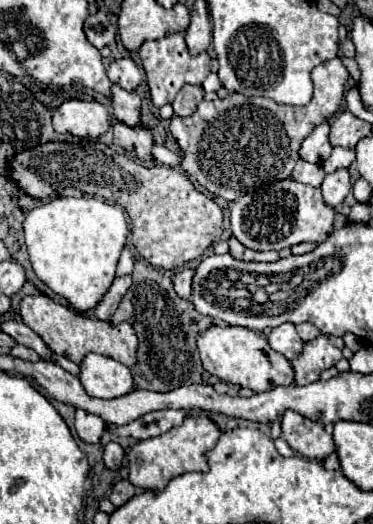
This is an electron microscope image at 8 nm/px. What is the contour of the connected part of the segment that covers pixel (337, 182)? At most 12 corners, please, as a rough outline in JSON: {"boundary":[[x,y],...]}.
{"boundary":[[348,169],[326,175],[324,201],[340,207],[352,191]]}

